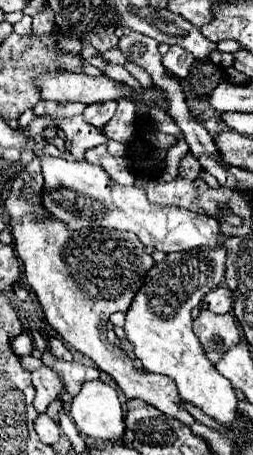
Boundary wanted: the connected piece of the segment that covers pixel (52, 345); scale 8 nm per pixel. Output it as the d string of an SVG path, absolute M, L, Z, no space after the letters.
M51 338L48 343L48 349L51 350L51 354L57 356L57 358L73 360L73 354L69 352L69 348L67 348L59 338Z

